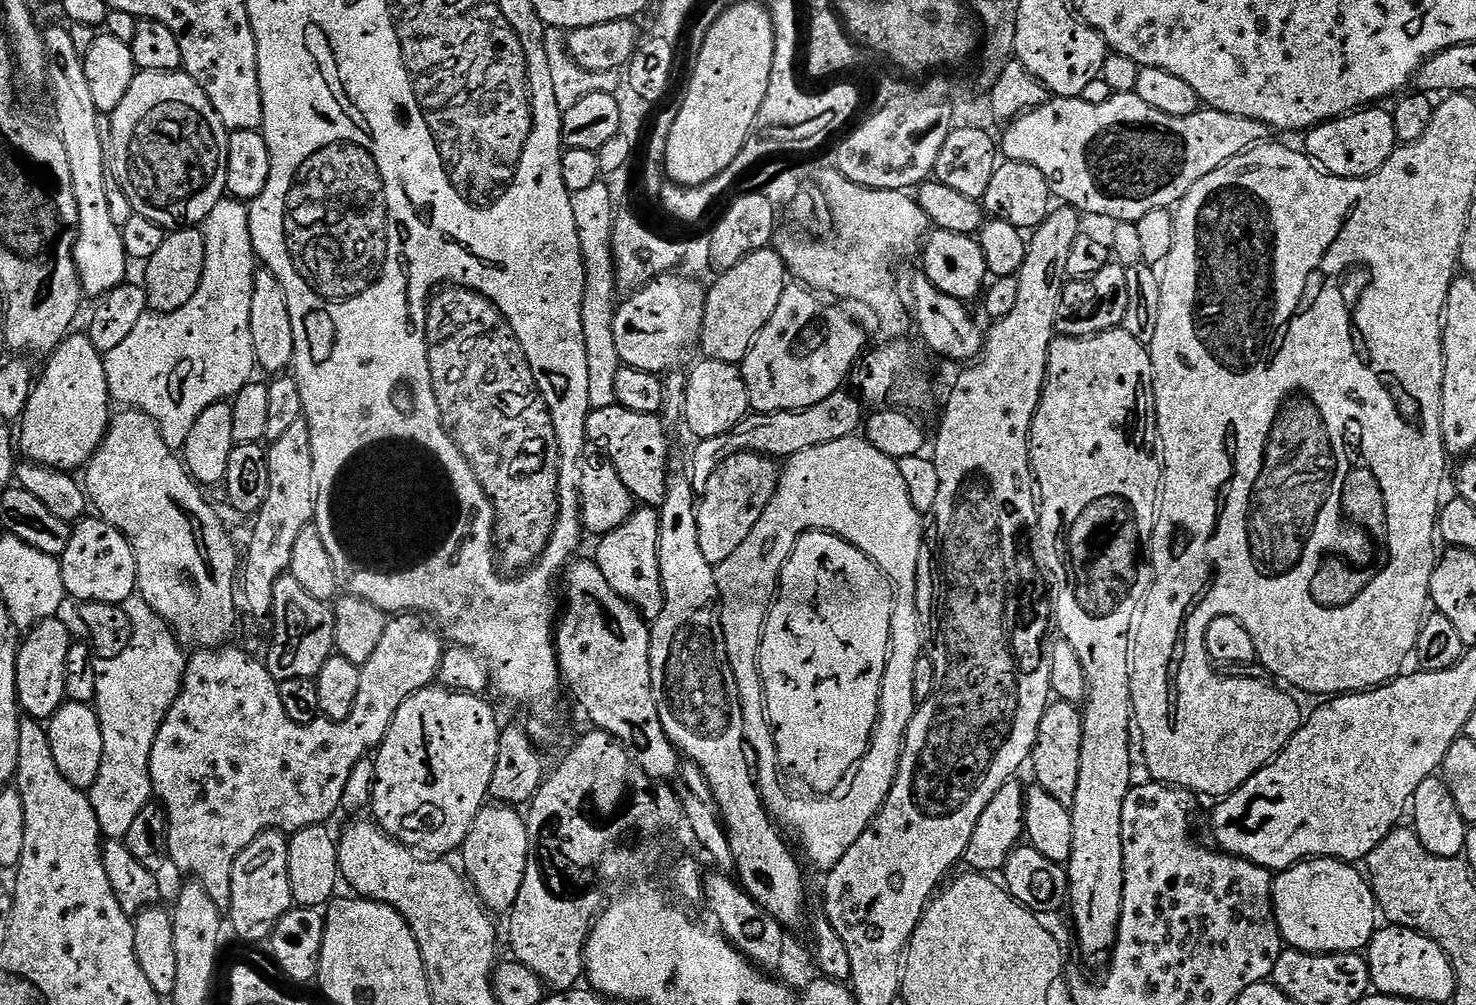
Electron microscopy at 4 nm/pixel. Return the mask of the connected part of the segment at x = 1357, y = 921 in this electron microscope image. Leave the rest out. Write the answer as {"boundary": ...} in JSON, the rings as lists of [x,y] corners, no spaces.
{"boundary":[[[1313,858],[1310,860],[1301,860],[1300,863],[1292,868],[1286,868],[1279,873],[1272,881],[1272,907],[1276,910],[1276,925],[1280,927],[1280,939],[1288,948],[1296,948],[1299,952],[1358,952],[1363,953],[1368,947],[1368,943],[1372,941],[1373,934],[1376,933],[1378,927],[1378,905],[1376,895],[1372,893],[1372,885],[1365,873],[1360,872],[1359,867],[1353,866],[1351,863],[1343,860],[1330,860],[1327,858]]]}

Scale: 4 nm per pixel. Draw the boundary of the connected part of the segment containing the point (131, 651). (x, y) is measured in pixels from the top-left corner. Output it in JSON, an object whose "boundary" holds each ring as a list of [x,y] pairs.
{"boundary":[[[139,594],[130,597],[122,607],[126,610],[126,614],[130,618],[130,626],[132,627],[130,646],[126,646],[126,650],[122,650],[122,654],[118,654],[118,658],[97,659],[94,666],[94,674],[96,675],[96,699],[94,707],[98,722],[102,726],[102,742],[104,745],[102,746],[102,766],[98,770],[98,778],[94,782],[94,786],[87,789],[90,806],[94,806],[94,818],[98,818],[100,835],[110,840],[123,840],[126,834],[130,834],[130,825],[134,822],[134,818],[138,818],[138,814],[142,814],[142,810],[147,804],[153,803],[154,793],[152,790],[152,779],[150,778],[150,754],[154,750],[154,738],[158,738],[158,730],[162,726],[170,706],[174,706],[174,702],[178,698],[180,687],[184,685],[184,671],[188,665],[185,649],[172,633],[172,627]]]}

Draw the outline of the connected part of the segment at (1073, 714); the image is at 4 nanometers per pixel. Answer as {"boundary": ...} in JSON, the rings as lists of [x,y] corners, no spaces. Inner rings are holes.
{"boundary":[[[1067,702],[1049,703],[1038,726],[1036,746],[1030,757],[1030,769],[1032,768],[1033,774],[1036,775],[1035,783],[1038,787],[1046,790],[1050,798],[1058,798],[1058,802],[1069,806],[1074,802],[1074,790],[1078,790],[1078,766],[1083,729],[1084,718],[1077,705]]]}

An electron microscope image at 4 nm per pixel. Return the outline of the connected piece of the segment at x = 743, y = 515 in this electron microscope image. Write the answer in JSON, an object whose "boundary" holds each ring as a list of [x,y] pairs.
{"boundary":[[[739,452],[720,463],[718,470],[714,470],[707,484],[703,485],[696,510],[698,542],[706,562],[714,566],[726,562],[726,558],[746,542],[766,506],[770,506],[770,498],[774,498],[779,481],[777,461],[770,456],[759,456],[757,452]]]}

